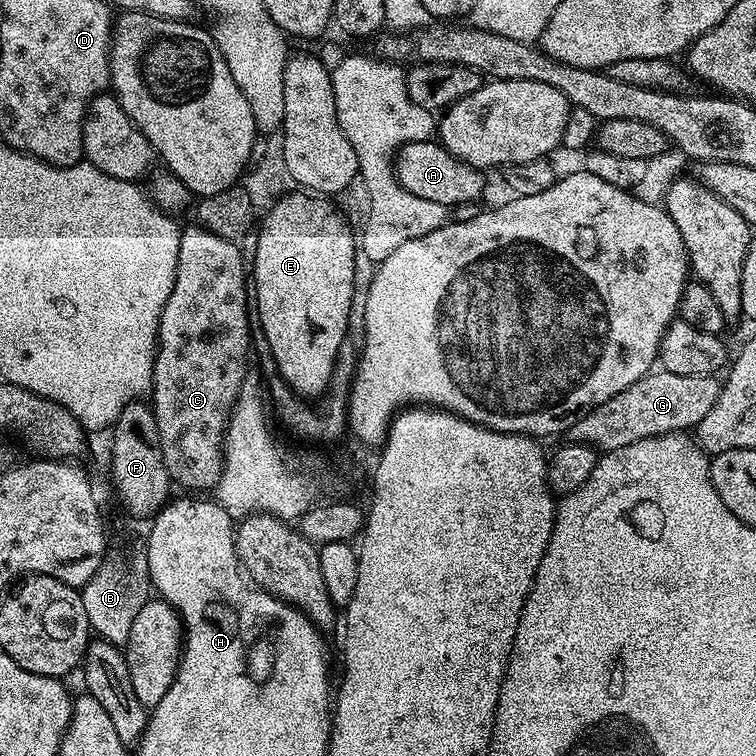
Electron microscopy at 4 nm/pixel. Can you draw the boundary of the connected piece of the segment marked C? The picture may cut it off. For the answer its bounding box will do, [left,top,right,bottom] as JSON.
[150,222,250,491]

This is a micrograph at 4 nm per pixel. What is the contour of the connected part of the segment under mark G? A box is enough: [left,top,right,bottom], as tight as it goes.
[566,370,721,453]

